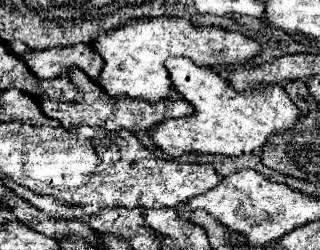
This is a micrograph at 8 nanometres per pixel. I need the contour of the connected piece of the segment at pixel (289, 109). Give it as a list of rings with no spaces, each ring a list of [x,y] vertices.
[[[172,57],[166,63],[176,91],[194,105],[196,113],[182,119],[166,119],[150,131],[154,143],[170,157],[182,153],[218,153],[228,157],[262,153],[268,137],[280,131],[288,131],[296,125],[300,109],[290,101],[288,93],[280,85],[256,87],[246,93],[234,91],[226,79],[222,79],[210,67],[198,67],[186,57]]]

